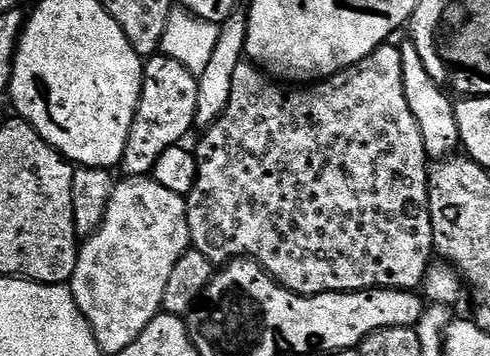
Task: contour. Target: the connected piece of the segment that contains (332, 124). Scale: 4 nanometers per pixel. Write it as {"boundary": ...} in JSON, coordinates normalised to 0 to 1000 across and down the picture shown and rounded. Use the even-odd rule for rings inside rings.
{"boundary":[[[788,118],[759,149],[710,191],[641,242],[594,242],[584,258],[576,233],[563,230],[518,177],[498,174],[476,208],[476,253],[467,253],[467,298],[443,331],[443,343],[412,374],[406,416],[396,419],[398,452],[406,461],[402,511],[382,565],[390,694],[400,697],[427,736],[453,747],[467,730],[502,725],[524,733],[569,801],[616,831],[645,831],[665,820],[735,820],[755,809],[800,809],[845,820],[861,812],[871,744],[882,739],[888,683],[884,624],[876,601],[876,441],[867,399],[859,399],[859,354],[835,309],[827,275],[827,230],[818,208],[818,152],[808,126]]]}

